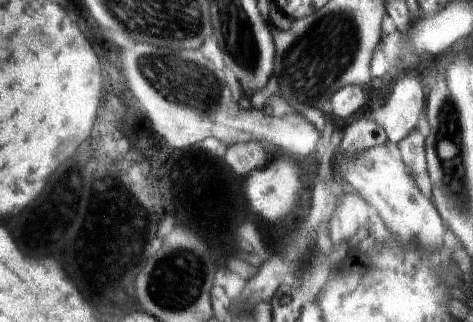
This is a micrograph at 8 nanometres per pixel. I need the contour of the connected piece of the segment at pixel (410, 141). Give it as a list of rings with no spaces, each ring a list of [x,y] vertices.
[[[415,128],[411,134],[407,134],[396,145],[401,153],[401,160],[411,170],[411,174],[415,174],[413,176],[415,186],[419,186],[419,190],[425,196],[427,202],[432,202],[431,182],[429,182],[429,172],[427,172],[425,140],[425,136],[421,134],[418,128]]]

